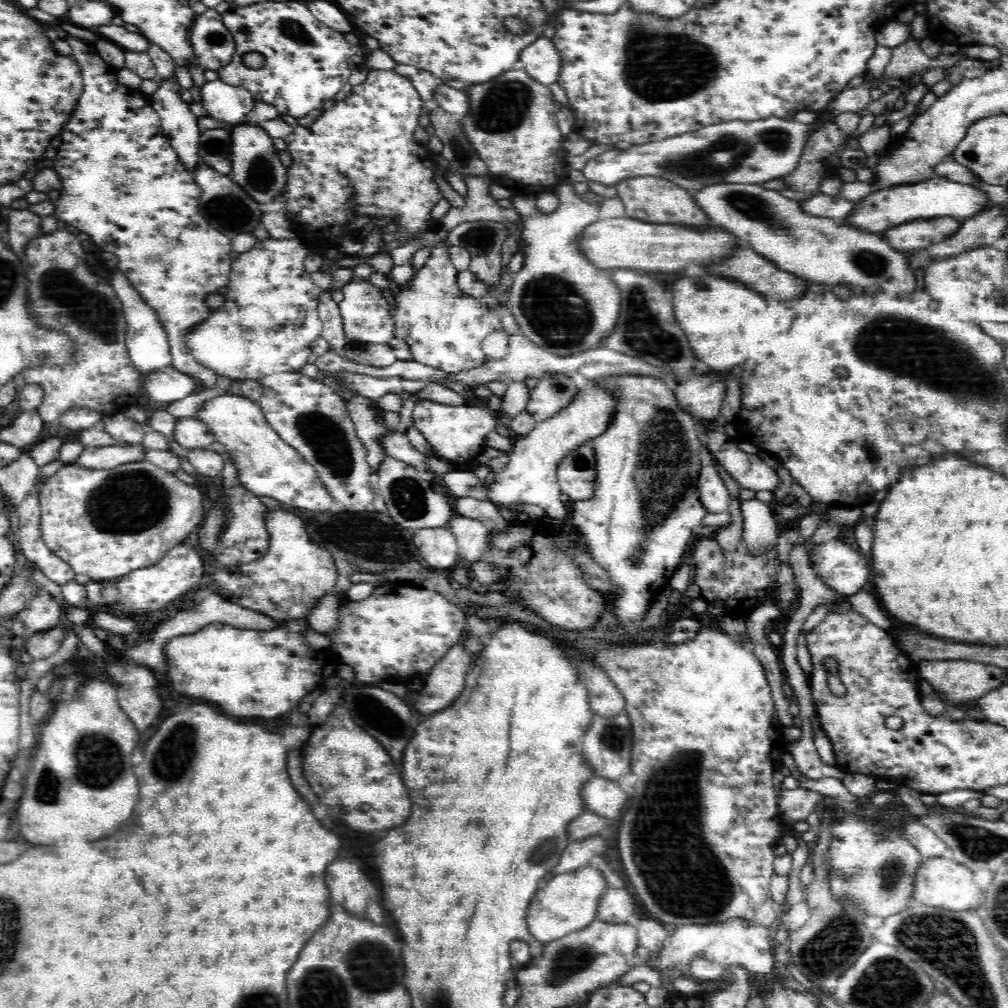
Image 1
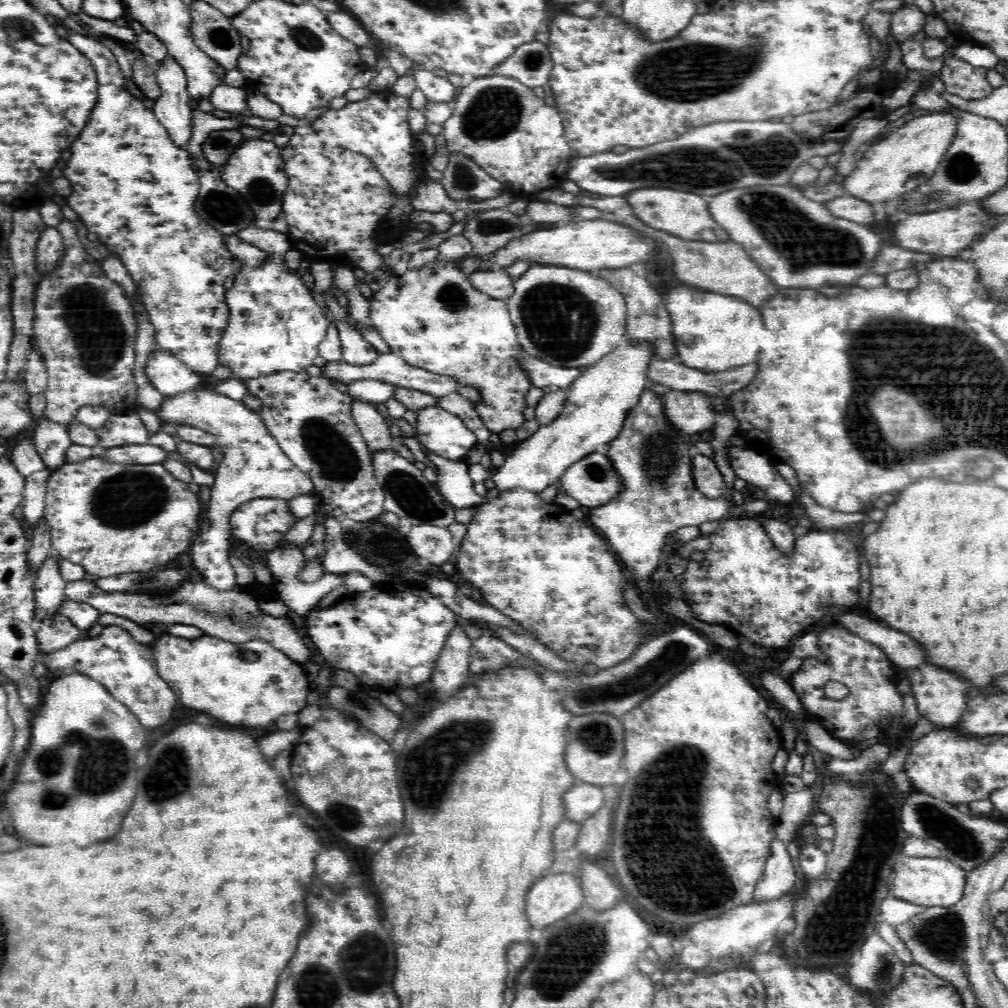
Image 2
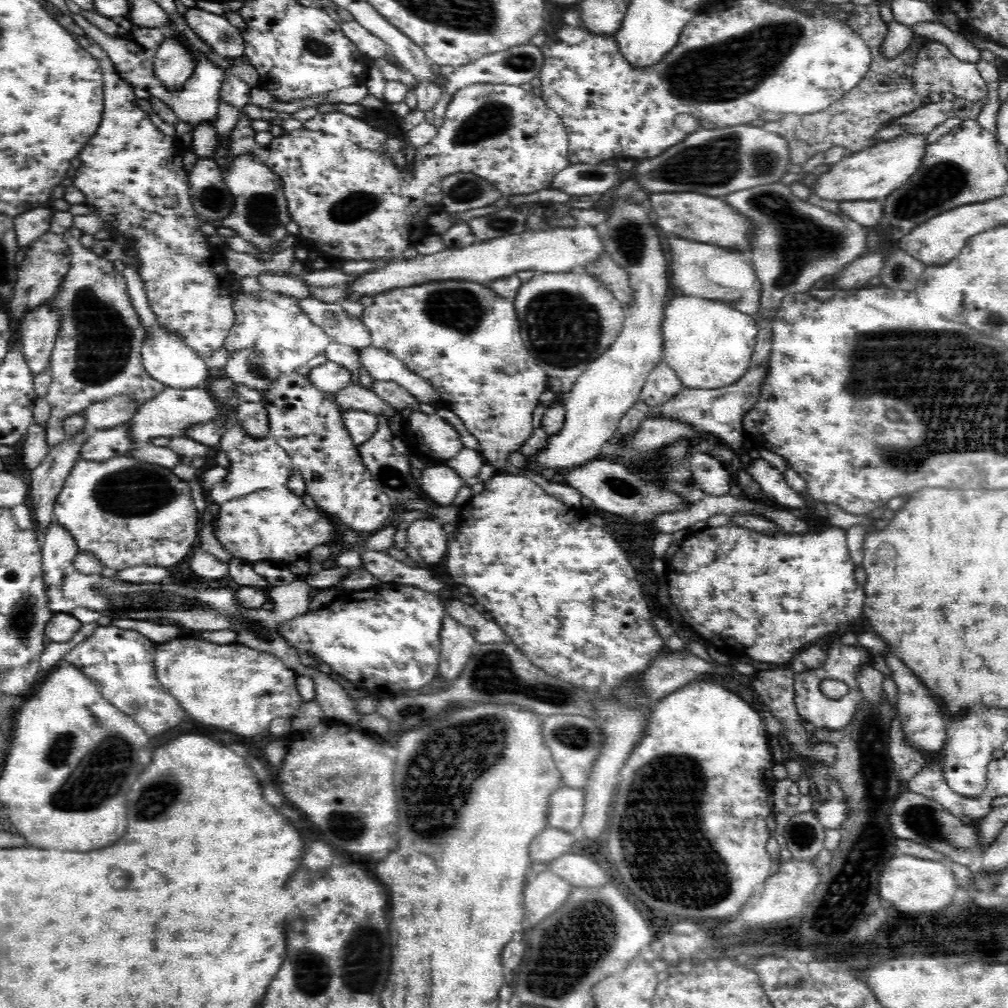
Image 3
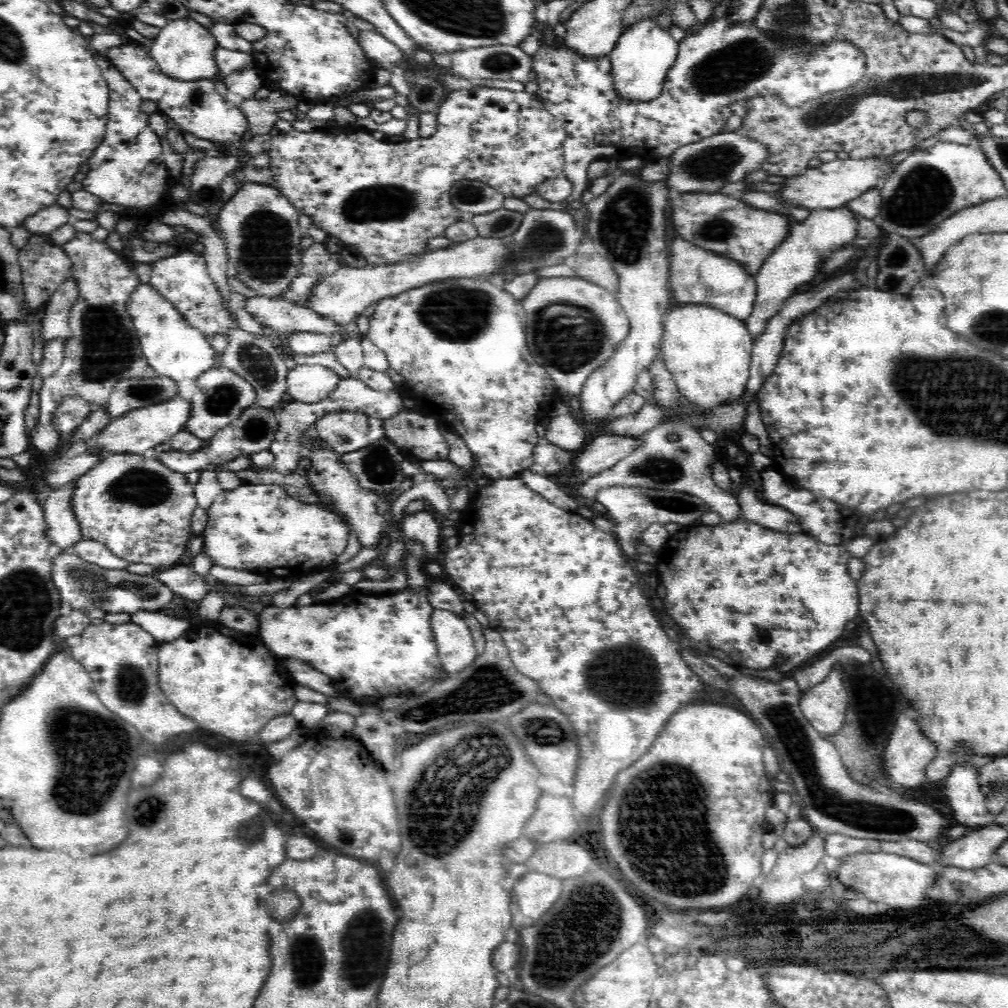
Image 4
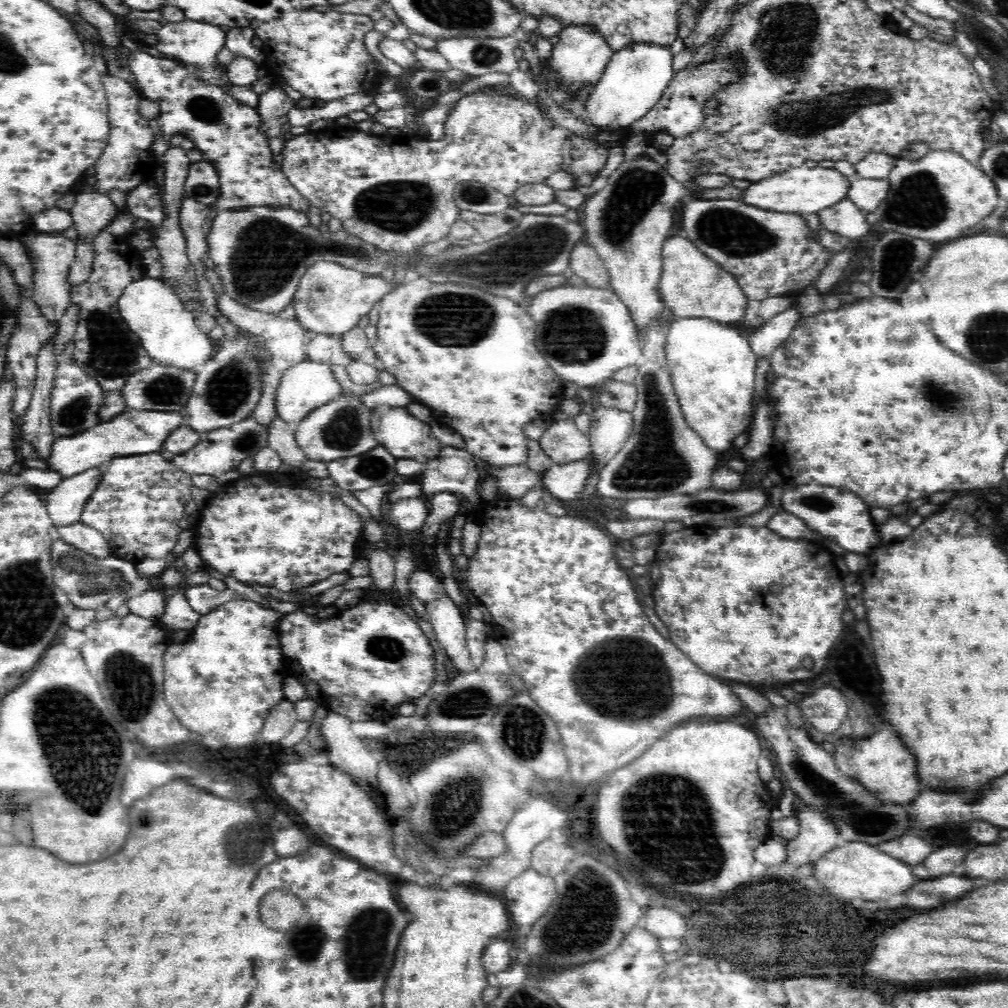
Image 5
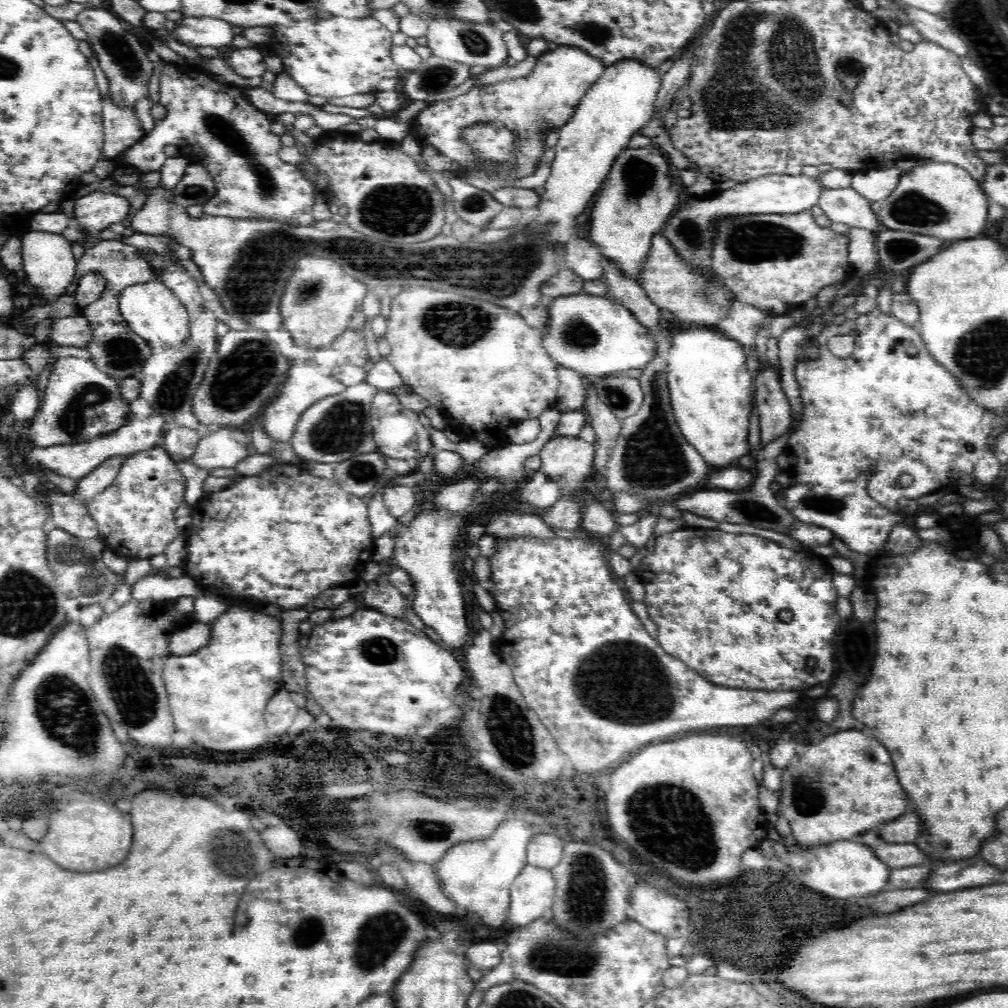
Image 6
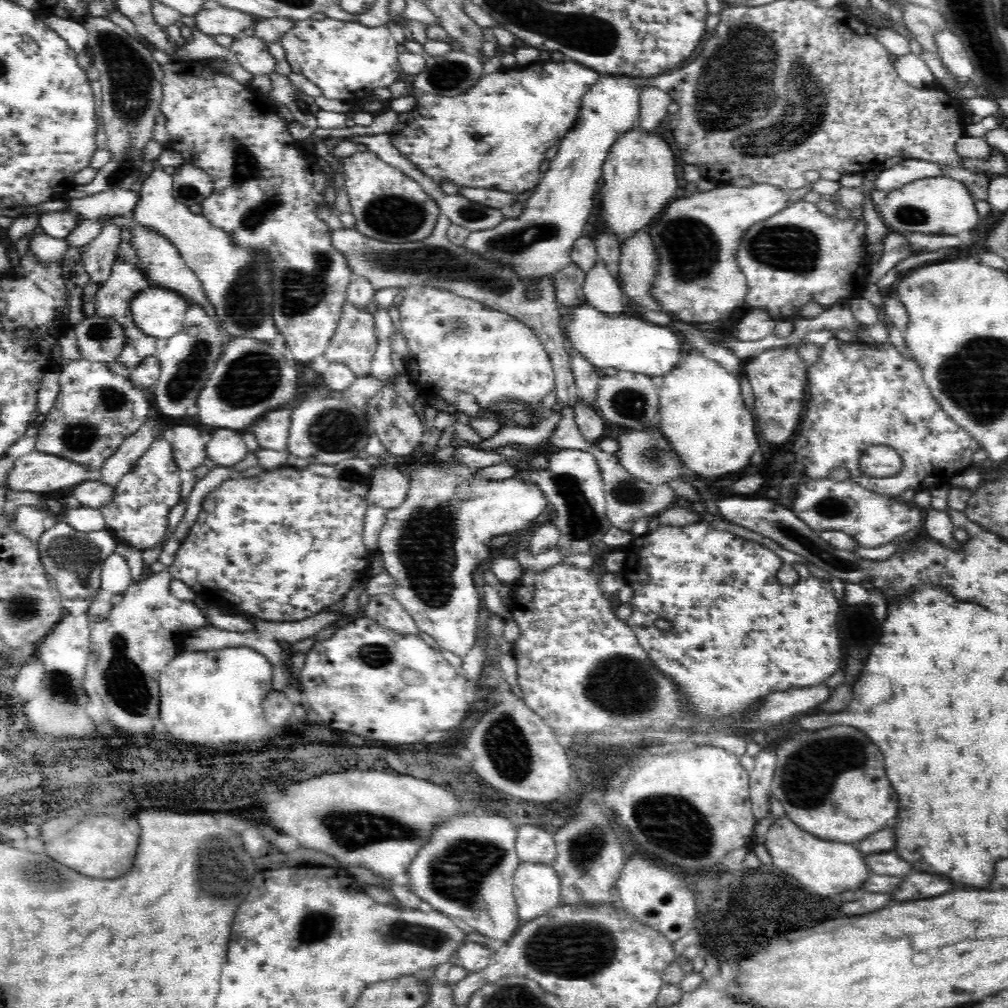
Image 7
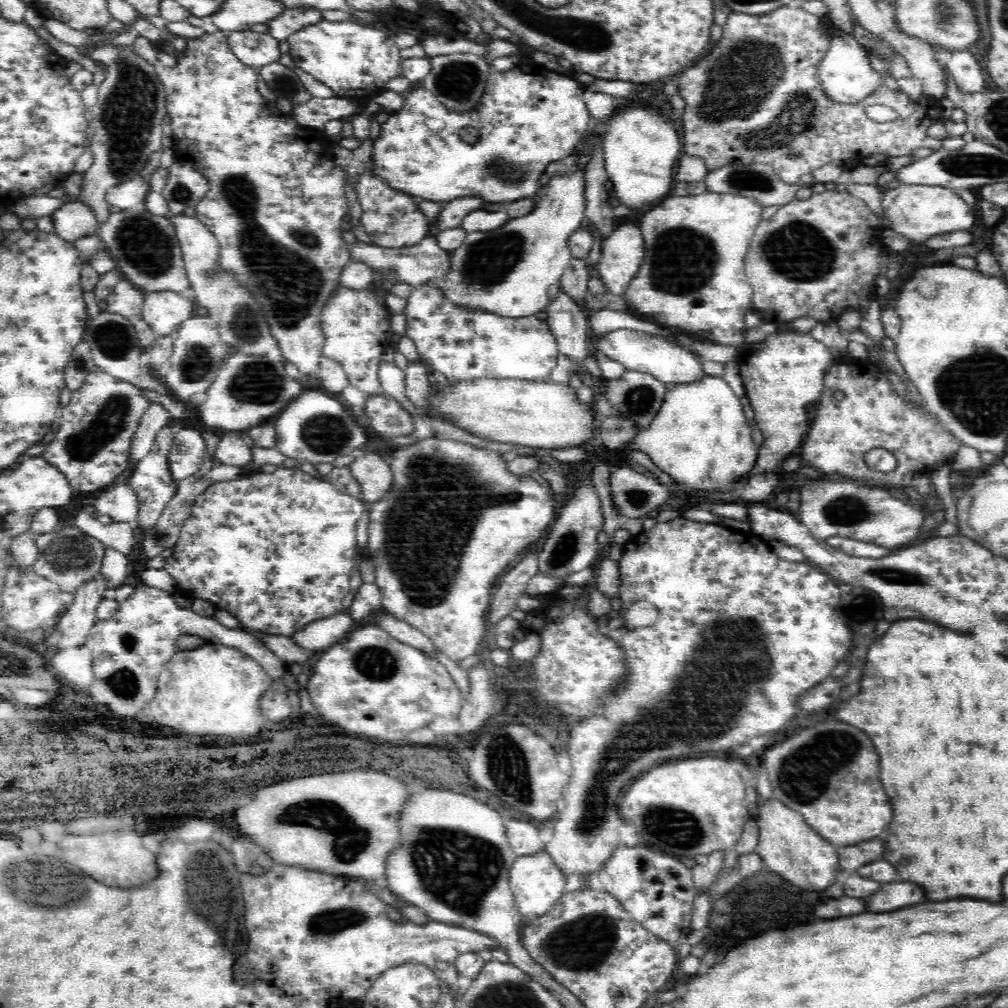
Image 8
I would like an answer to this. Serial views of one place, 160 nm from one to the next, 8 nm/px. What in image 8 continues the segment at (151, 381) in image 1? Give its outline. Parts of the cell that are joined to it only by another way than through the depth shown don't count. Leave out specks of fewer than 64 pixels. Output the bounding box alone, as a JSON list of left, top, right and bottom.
[143,291,197,336]

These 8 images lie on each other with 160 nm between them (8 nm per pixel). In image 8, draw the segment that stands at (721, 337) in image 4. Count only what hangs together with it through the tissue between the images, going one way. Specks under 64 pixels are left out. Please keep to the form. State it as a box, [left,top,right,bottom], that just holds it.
[632,375,760,490]

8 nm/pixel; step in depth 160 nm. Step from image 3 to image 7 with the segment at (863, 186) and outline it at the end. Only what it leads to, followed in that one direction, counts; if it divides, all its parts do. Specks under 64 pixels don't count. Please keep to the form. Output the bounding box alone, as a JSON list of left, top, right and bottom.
[649,183,788,332]

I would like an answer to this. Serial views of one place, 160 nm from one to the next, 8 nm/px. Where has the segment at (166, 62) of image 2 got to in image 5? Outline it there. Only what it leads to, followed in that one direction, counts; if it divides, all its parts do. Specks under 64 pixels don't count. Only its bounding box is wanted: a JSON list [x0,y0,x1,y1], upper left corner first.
[151,19,259,108]

